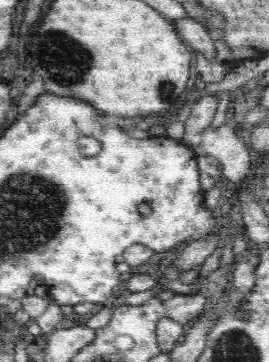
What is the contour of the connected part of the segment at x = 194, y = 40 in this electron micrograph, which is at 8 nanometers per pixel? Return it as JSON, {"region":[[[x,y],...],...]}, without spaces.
{"region":[[[187,17],[185,19],[175,19],[172,21],[178,36],[187,46],[205,57],[215,57],[218,49],[215,47],[213,38],[207,33],[205,25]]]}

